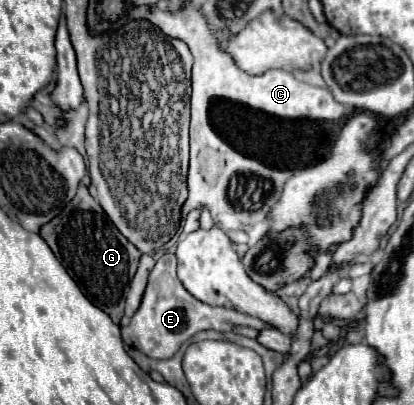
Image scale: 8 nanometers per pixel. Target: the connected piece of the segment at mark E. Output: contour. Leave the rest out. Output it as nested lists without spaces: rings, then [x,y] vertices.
[[[165,253],[153,267],[149,275],[149,283],[141,301],[139,311],[131,317],[131,323],[121,329],[121,339],[123,343],[143,351],[151,359],[171,359],[179,347],[189,341],[195,333],[205,331],[205,329],[215,329],[221,333],[229,333],[235,325],[247,325],[253,329],[271,329],[273,325],[247,315],[239,313],[235,309],[225,309],[225,307],[211,307],[187,293],[187,289],[181,285],[175,273],[177,259],[171,253]]]

